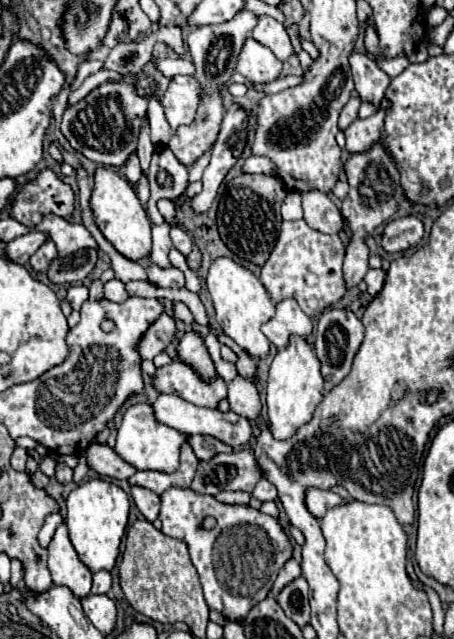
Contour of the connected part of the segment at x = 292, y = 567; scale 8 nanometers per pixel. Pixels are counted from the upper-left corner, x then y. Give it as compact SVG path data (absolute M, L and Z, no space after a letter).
M291 558L291 560L285 562L285 566L281 568L281 572L279 572L279 576L277 576L277 580L275 580L273 588L271 588L271 596L277 596L283 586L287 586L291 580L295 580L295 578L299 578L299 576L301 576L301 566L299 566L299 562L297 562L295 558Z

